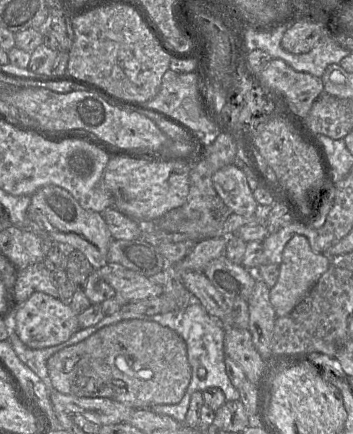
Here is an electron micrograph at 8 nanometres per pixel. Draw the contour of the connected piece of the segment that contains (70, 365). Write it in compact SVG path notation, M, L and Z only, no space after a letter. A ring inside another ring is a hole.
M139 319L106 326L89 338L60 350L48 359L47 369L47 383L52 390L75 397L109 398L134 409L178 404L192 376L183 338L156 322Z

